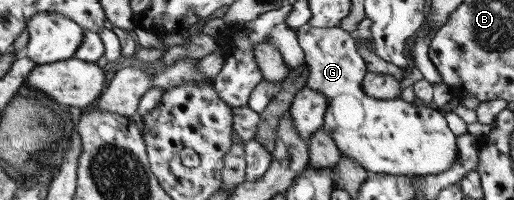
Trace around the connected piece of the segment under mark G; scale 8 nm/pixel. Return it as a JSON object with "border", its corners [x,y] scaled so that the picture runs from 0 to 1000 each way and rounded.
{"border":[[[588,125],[576,160],[601,335],[595,430],[636,485],[626,645],[646,685],[656,740],[724,875],[848,875],[875,845],[893,780],[889,680],[875,650],[866,570],[837,520],[718,490],[704,445],[714,315],[700,275],[683,160],[648,140]]]}

